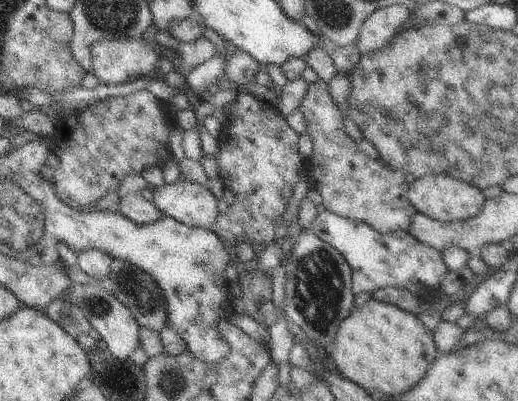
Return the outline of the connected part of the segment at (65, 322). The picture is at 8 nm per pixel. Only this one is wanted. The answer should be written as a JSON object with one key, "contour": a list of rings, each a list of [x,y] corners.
{"contour":[[[62,298],[54,300],[47,308],[47,318],[56,322],[60,328],[74,338],[82,333],[88,334],[92,328],[91,323],[80,311],[80,308]]]}

